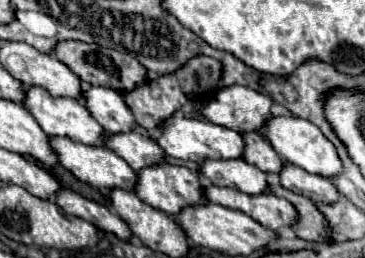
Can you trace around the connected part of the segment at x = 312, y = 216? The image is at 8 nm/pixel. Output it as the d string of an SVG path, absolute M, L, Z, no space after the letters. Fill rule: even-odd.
M276 176L268 178L268 186L270 186L272 194L276 194L280 198L286 198L288 202L292 202L296 206L296 210L300 214L298 224L294 224L294 230L296 230L298 238L302 238L306 242L324 242L324 236L328 232L326 216L322 216L322 212L318 212L318 206L310 198L282 188L276 180Z

